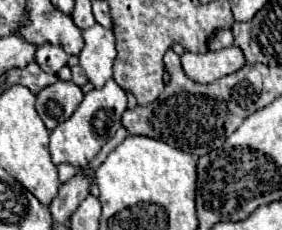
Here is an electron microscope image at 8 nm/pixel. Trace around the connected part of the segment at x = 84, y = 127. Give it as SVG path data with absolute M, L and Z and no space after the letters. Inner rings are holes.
M110 79L102 89L88 91L78 109L74 111L74 115L50 133L50 155L54 165L68 163L76 169L86 167L100 153L106 141L114 137L114 133L120 127L120 117L124 111L126 111L126 93L114 79Z

